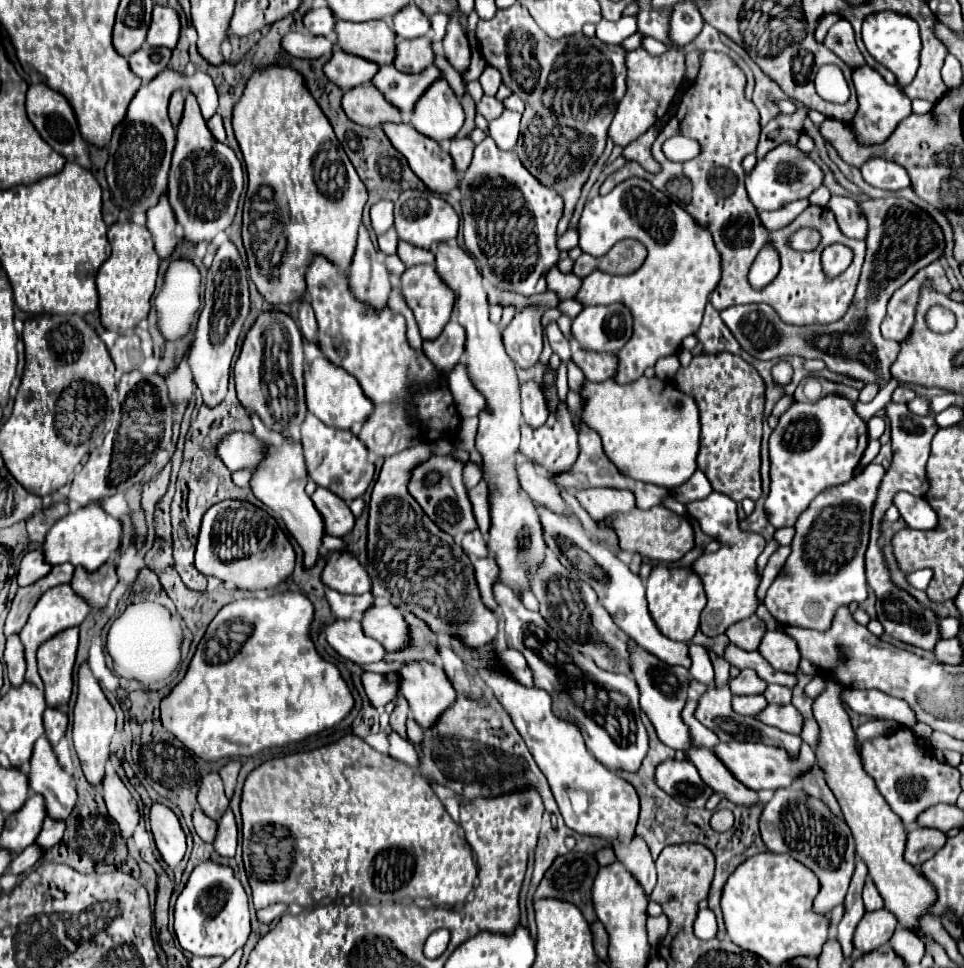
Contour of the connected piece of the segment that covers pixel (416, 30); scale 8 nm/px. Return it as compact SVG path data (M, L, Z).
M411 2L409 8L403 8L393 16L393 30L397 38L419 38L431 30L429 18Z

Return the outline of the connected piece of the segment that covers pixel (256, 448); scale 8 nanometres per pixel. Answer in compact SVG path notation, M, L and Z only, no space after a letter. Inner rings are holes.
M227 432L223 440L217 444L217 456L225 462L225 466L233 472L239 468L255 468L261 462L261 456L269 448L269 442L255 438L249 432Z

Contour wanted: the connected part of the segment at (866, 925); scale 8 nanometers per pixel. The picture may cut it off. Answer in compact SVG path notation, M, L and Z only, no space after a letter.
M881 908L875 912L867 912L861 918L861 924L857 926L855 932L855 940L853 940L855 950L871 952L881 944L885 944L895 930L897 930L897 918L893 916L891 910Z

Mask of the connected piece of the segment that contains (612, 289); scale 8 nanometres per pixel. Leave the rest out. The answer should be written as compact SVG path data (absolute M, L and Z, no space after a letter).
M627 178L607 196L589 200L581 214L579 228L579 248L593 257L605 255L623 238L635 238L649 250L645 264L637 272L613 276L595 270L583 278L577 294L577 300L585 306L623 302L633 312L633 338L619 352L621 362L615 380L619 384L635 382L649 366L655 366L659 358L677 354L683 338L697 332L707 298L721 280L721 254L707 228L697 224L689 212L643 178Z

